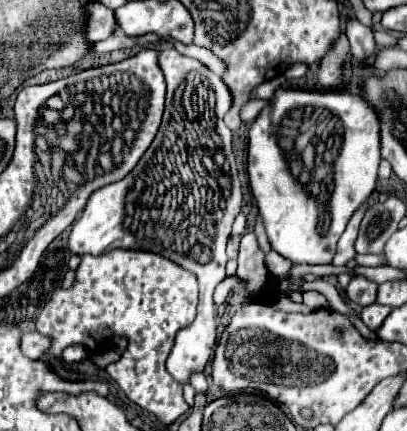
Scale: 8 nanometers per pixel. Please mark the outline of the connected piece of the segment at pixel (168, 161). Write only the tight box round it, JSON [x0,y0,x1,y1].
[68,48,242,384]

